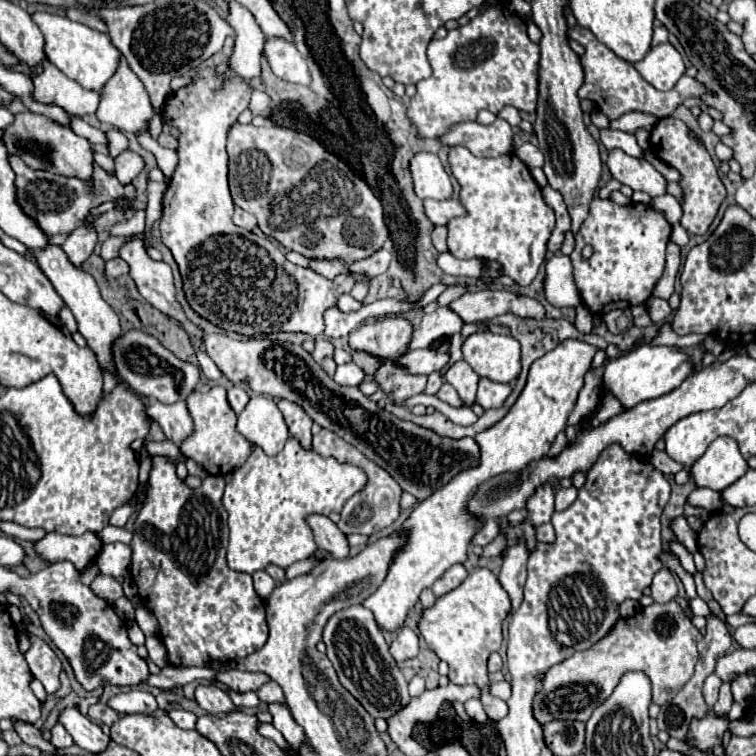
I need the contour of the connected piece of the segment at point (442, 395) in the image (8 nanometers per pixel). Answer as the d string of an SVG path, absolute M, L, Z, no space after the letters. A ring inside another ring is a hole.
M443 383L443 387L439 389L439 393L437 393L437 397L441 399L441 401L445 401L445 403L449 403L451 407L463 407L463 401L459 399L459 395L457 395L457 391L449 385L449 383Z

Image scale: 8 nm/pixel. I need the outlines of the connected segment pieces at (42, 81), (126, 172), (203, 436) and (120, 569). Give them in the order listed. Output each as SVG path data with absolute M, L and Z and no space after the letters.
M45 63L45 71L41 75L33 75L31 71L27 73L35 79L35 99L43 99L43 103L59 103L59 107L79 117L97 111L99 93L85 91L55 65Z
M123 151L115 159L115 171L117 171L119 183L127 185L127 183L131 183L133 177L137 177L143 171L143 159L131 151Z
M217 385L207 393L193 391L187 397L187 409L193 417L195 427L193 427L193 433L181 443L181 451L185 457L199 463L209 475L227 475L247 461L247 457L253 453L255 445L249 443L241 433L237 433L237 429L235 429L237 415L229 407L227 391L223 387Z
M109 543L103 545L101 553L97 555L95 563L99 565L99 571L103 575L113 575L113 577L125 577L129 575L129 565L131 565L131 547L123 543Z

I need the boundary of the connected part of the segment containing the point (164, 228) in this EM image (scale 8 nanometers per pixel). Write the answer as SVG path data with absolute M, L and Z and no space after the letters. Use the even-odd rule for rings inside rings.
M213 67L199 69L191 83L173 91L163 107L163 121L179 131L179 165L167 185L163 197L163 217L161 217L161 239L171 249L181 277L183 289L191 307L217 327L225 331L235 331L247 337L263 337L279 331L299 331L307 335L321 335L325 329L323 313L337 305L339 293L333 283L319 273L297 267L285 259L279 247L275 247L267 237L259 237L247 229L233 223L233 199L227 185L227 131L239 113L249 105L251 87L249 81L237 75L231 67L217 73Z

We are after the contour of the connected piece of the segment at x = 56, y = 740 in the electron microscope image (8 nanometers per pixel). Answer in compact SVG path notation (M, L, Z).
M57 723L53 729L53 737L51 737L51 743L55 745L55 747L71 747L73 745L73 739L71 739L71 735L65 731L65 727L61 725L61 723Z

